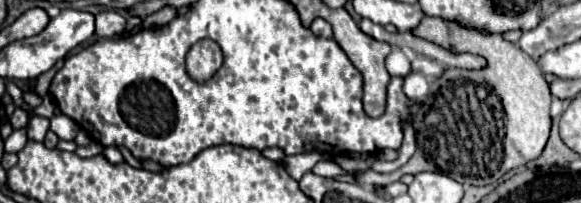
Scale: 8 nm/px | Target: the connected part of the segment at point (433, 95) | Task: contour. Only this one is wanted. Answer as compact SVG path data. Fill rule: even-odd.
M423 18L413 34L443 48L481 54L487 58L487 68L449 68L443 78L435 80L421 110L415 114L413 128L417 150L409 162L391 174L379 174L373 170L355 172L353 178L357 184L387 186L397 182L403 174L439 172L463 186L489 186L509 170L525 166L543 154L551 134L551 94L541 68L531 56L527 56L517 44L505 40L503 34L483 34L475 28L465 28L443 18Z

